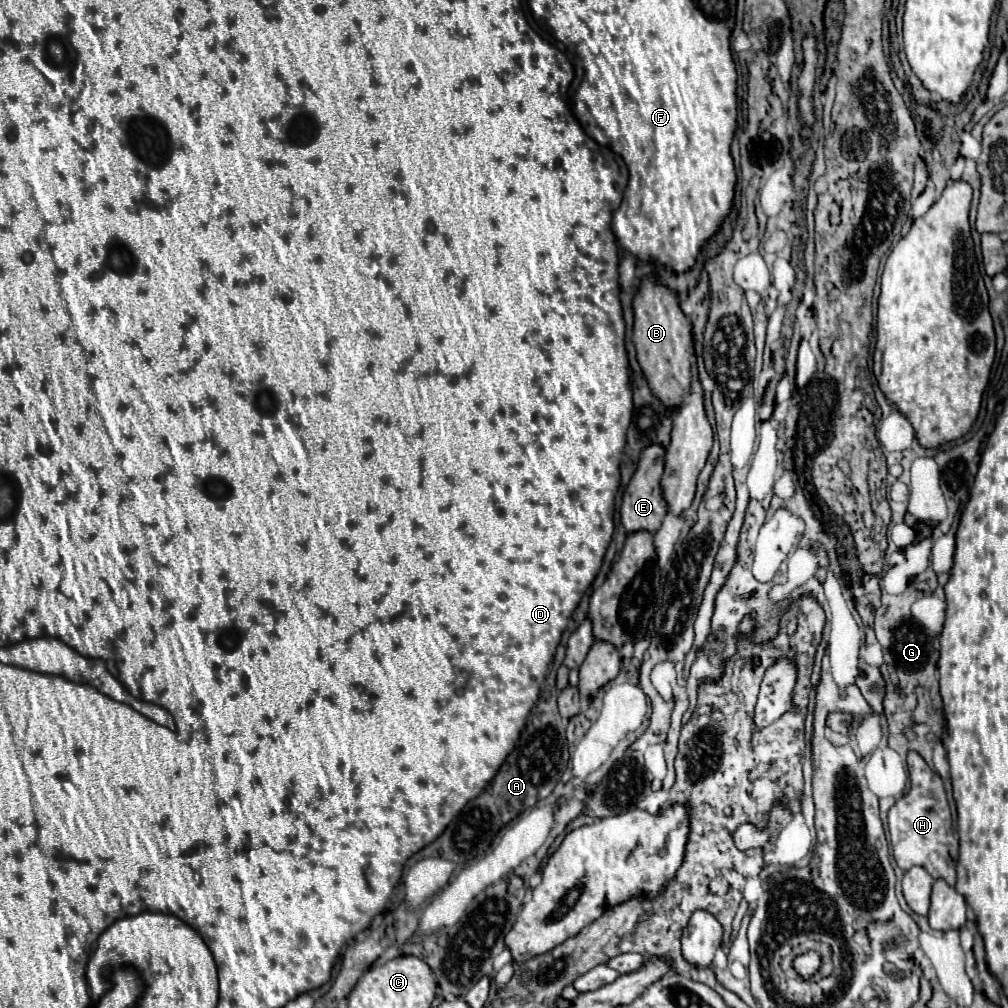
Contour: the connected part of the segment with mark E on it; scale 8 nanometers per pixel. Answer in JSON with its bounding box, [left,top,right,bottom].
[620,441,668,533]

